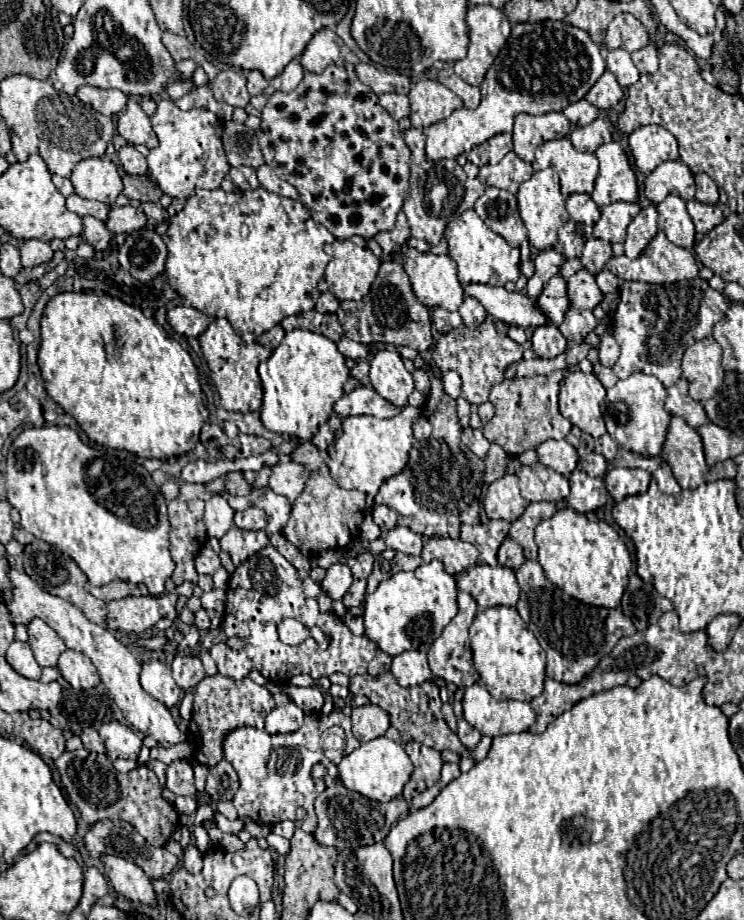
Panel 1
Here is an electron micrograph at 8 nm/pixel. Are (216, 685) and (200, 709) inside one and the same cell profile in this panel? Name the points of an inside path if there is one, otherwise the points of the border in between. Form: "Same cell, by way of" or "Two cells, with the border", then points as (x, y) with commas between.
Same cell, by way of (204, 683)

